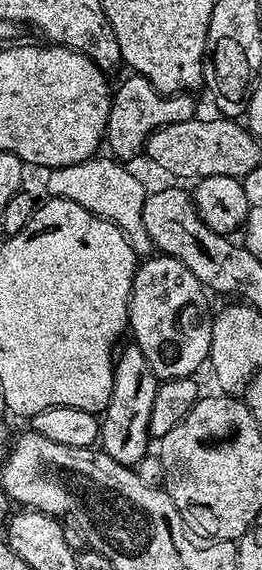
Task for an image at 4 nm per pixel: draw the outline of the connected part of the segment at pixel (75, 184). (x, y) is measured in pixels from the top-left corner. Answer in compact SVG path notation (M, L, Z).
M95 156L87 162L61 166L49 171L45 176L47 195L50 198L67 198L80 208L92 212L96 217L116 224L130 241L135 255L146 256L151 253L150 237L142 223L142 209L146 203L148 187L130 170L125 170L121 161L113 157Z

